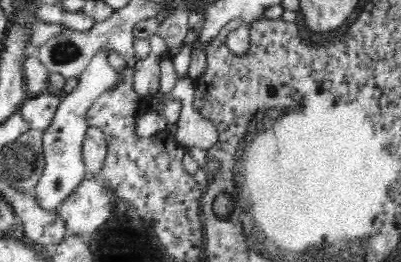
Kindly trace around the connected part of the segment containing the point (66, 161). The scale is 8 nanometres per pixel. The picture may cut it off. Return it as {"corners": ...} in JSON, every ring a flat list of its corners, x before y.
{"corners":[[108,49,98,51,82,75,77,78,76,88,70,93,60,95,60,103,58,103,49,124,43,129,42,149,45,166,36,185,28,193,33,196,36,205,46,212,57,213,60,204,80,185,82,180,89,176,81,152,85,133,89,126,86,121,87,111,102,93,115,89,125,81,123,73,110,66,107,60,108,51]]}

